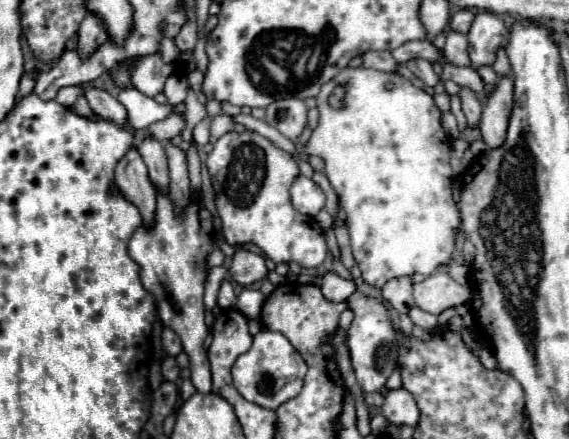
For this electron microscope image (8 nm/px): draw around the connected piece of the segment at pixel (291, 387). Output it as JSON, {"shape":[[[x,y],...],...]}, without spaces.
{"shape":[[[261,329],[253,337],[251,349],[237,357],[231,373],[233,385],[247,401],[265,409],[277,409],[279,405],[283,405],[285,401],[293,399],[299,393],[299,387],[307,373],[307,365],[301,359],[301,355],[293,351],[293,345],[281,333]]]}

